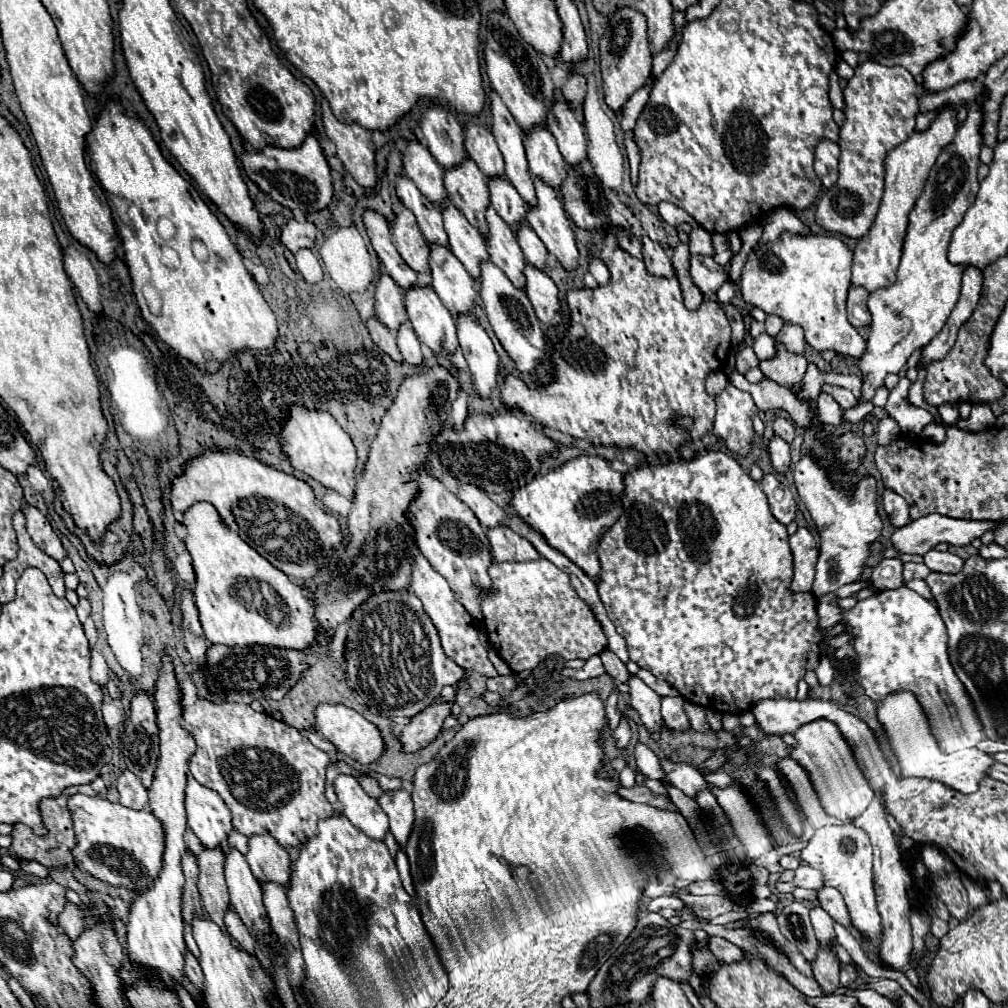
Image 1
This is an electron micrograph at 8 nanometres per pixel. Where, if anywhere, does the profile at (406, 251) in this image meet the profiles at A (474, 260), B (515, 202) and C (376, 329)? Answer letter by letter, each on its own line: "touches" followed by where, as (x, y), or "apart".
A: apart
B: apart
C: apart

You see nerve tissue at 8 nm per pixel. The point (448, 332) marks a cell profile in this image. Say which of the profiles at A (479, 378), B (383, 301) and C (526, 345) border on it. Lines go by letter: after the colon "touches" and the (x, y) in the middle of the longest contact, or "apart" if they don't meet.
A: touches (456, 333)
B: touches (405, 307)
C: apart

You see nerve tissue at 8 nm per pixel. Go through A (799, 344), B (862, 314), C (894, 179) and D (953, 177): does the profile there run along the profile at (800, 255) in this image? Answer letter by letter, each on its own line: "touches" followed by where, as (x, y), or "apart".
A: touches (802, 329)
B: touches (846, 310)
C: touches (851, 267)
D: touches (864, 350)

